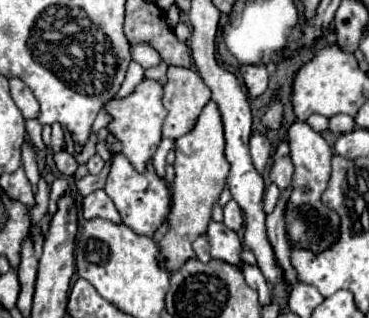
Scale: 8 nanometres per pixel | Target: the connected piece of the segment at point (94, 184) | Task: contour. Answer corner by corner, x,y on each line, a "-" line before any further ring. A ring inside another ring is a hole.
110,161
106,163
106,167
102,169
100,175
86,175
86,177
82,177
82,179
76,183
76,193
78,193
78,197
86,197
86,195
90,195
92,191
102,189
102,187
106,185
108,167
110,167

